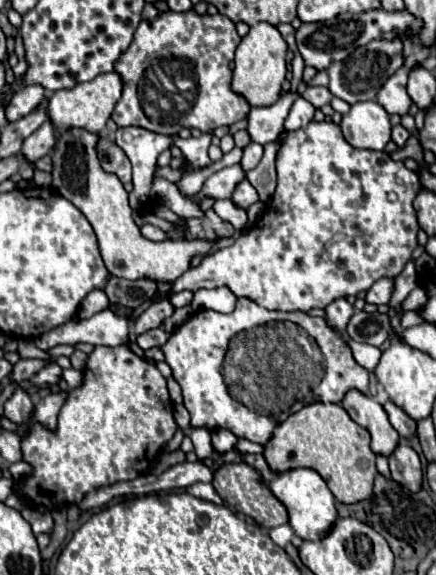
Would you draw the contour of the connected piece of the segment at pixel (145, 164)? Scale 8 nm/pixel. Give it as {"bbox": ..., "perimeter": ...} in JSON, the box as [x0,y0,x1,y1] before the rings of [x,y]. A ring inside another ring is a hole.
{"bbox":[114,127,174,209],"perimeter":[[[120,127],[116,131],[114,141],[118,143],[118,147],[122,147],[134,171],[132,177],[134,189],[130,193],[130,207],[134,209],[142,207],[150,195],[156,159],[164,149],[168,149],[174,143],[174,137],[154,133],[144,127]]]}

